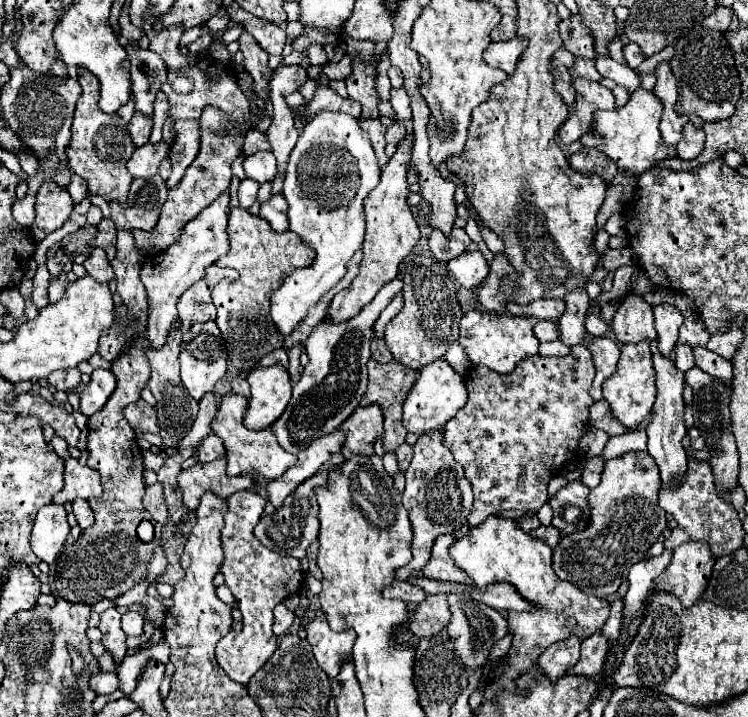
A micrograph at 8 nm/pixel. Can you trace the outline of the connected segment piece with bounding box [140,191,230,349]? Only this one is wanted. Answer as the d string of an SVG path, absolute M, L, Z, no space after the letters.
M224 191L212 205L202 209L202 213L186 223L180 241L170 245L162 255L150 255L144 261L140 279L148 293L150 313L148 313L148 325L146 325L146 337L148 345L152 349L162 349L168 337L168 331L172 323L178 317L178 297L196 281L200 281L206 275L206 267L210 267L218 257L226 255L230 251L230 239L226 233L228 225L228 205L230 205L230 191Z

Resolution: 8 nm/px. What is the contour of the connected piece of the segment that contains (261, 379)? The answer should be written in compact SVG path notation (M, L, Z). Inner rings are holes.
M276 363L272 367L264 367L264 369L254 369L248 375L248 383L250 383L250 401L248 401L248 411L244 415L244 423L250 429L268 429L274 419L278 419L278 415L282 415L282 411L286 409L290 397L292 397L292 381L288 375L288 369L282 363Z

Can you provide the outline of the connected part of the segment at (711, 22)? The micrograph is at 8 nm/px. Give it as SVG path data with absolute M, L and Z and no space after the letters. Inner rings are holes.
M718 7L714 9L712 15L708 15L704 21L702 21L702 27L704 29L718 29L718 31L726 31L728 25L732 21L732 11L726 9L726 7Z

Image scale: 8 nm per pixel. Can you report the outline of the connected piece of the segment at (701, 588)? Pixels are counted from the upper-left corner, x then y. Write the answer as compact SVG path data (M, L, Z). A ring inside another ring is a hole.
M690 541L674 549L666 571L654 579L654 589L672 591L684 607L694 605L706 591L716 557L704 541Z

